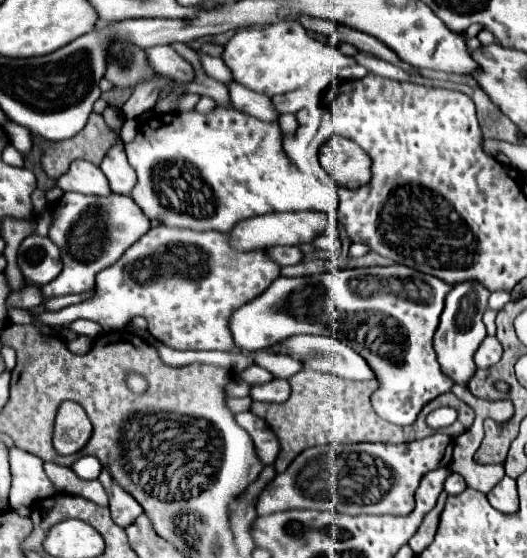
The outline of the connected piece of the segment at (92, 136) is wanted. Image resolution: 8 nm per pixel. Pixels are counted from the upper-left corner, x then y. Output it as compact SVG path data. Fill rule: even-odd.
M91 113L87 125L71 139L65 141L47 141L39 135L31 135L33 145L41 149L41 167L51 179L59 179L67 173L69 165L77 159L91 161L99 165L109 147L115 143L115 133L109 131L99 113Z

